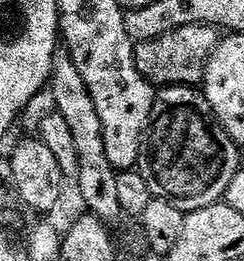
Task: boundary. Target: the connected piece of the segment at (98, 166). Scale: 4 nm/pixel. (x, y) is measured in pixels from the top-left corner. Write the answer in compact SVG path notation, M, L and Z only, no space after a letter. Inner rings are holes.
M62 54L54 61L54 73L50 76L48 85L48 96L54 99L53 111L58 112L68 122L68 127L72 130L72 139L76 141L76 154L80 157L80 170L76 177L78 192L82 195L82 200L87 204L89 215L98 216L107 222L123 219L124 213L120 206L119 191L116 190L116 178L118 172L108 162L108 153L104 151L104 126L100 126L100 114L96 114L96 102L92 102L92 94L88 94L88 86L84 82L84 77L80 75L80 70L76 70L76 62L70 60L69 55Z

